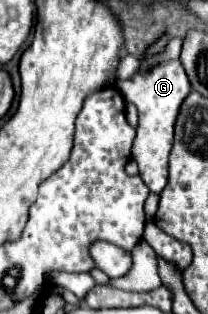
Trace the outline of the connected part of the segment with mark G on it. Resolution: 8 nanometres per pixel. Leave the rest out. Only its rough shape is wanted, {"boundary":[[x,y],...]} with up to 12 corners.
{"boundary":[[179,60],[115,86],[139,110],[133,158],[153,194],[167,182],[179,106],[191,92]]}

